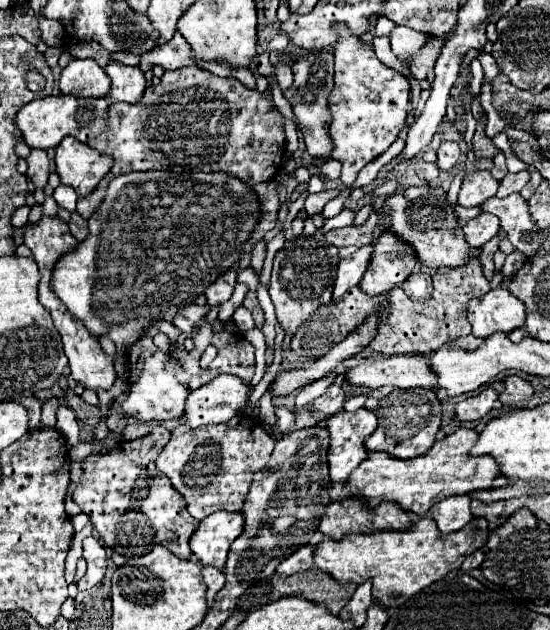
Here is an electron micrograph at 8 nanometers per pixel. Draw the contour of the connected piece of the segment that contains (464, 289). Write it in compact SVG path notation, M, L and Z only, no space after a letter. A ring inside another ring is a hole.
M469 257L469 261L457 269L441 267L432 277L433 293L429 301L415 303L411 301L401 287L393 287L389 293L381 293L381 297L389 297L389 317L385 317L385 325L377 329L377 337L367 349L383 355L403 355L403 353L433 353L441 345L445 345L451 337L465 337L471 333L471 325L467 321L467 303L473 297L485 295L491 285L483 275L483 265L479 257Z

